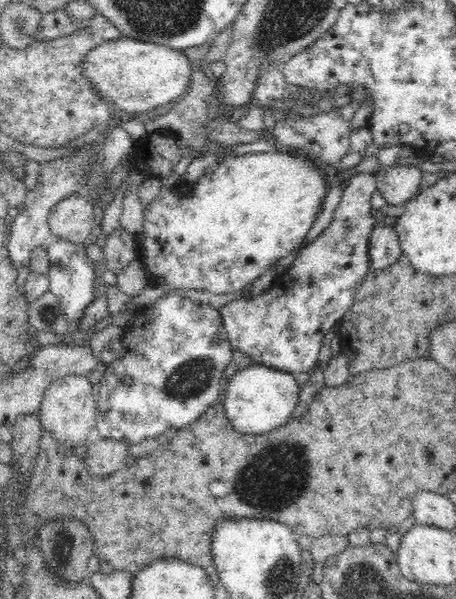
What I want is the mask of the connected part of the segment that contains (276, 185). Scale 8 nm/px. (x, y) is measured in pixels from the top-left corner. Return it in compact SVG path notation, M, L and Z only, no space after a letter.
M279 150L260 153L249 153L241 156L226 157L220 164L214 166L214 172L203 175L194 183L185 184L180 181L172 188L166 189L161 187L156 198L144 208L141 236L135 236L137 244L136 259L142 265L149 275L149 285L168 285L173 289L196 289L199 292L208 291L214 295L224 295L224 293L232 293L239 289L250 286L255 279L258 279L262 273L268 270L271 265L281 265L289 260L297 248L302 243L304 237L315 221L315 216L320 211L321 203L324 195L329 190L326 184L324 173L317 168L317 163L309 159L307 156L294 154L291 151Z

